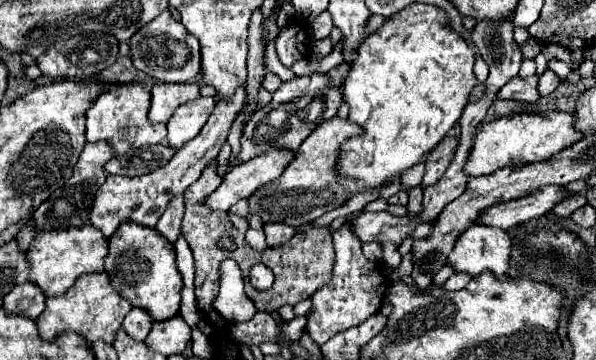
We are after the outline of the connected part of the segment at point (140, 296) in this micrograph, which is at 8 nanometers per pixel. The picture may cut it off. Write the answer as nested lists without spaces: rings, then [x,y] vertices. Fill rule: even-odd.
[[[123,222],[119,230],[107,240],[109,252],[105,256],[105,272],[111,286],[135,308],[143,308],[153,322],[165,322],[179,312],[183,280],[175,266],[175,248],[159,236],[155,228],[135,226]]]

